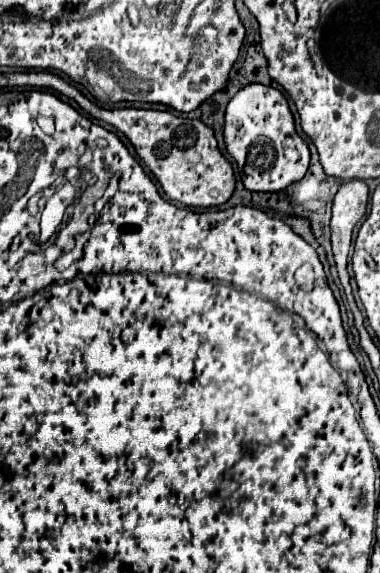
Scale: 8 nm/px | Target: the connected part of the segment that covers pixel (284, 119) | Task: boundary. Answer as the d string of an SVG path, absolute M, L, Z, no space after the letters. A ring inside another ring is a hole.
M248 84L230 100L226 108L224 138L230 156L238 164L244 186L252 192L280 192L292 182L304 178L308 170L308 144L294 130L294 118L288 110L286 98L270 86Z

